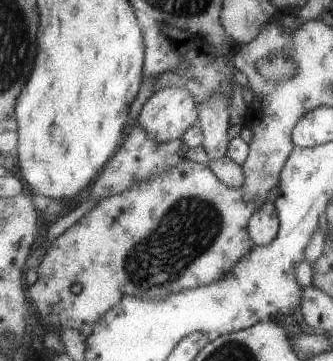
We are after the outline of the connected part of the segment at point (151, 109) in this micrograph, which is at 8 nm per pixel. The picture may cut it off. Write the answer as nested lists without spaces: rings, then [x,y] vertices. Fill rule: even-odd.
[[[186,87],[156,91],[141,108],[137,123],[159,143],[182,139],[187,130],[199,123],[199,106]]]

